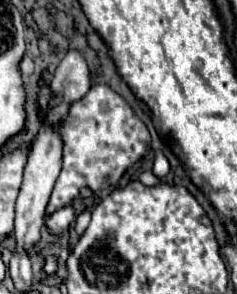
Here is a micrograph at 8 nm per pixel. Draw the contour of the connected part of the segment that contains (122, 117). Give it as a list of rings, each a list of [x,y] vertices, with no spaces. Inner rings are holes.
[[[93,85],[85,99],[77,101],[69,115],[61,121],[63,137],[63,169],[51,193],[47,211],[53,213],[69,205],[79,197],[81,187],[91,187],[93,191],[103,191],[115,187],[129,167],[139,163],[149,153],[151,135],[145,123],[137,117],[133,107],[113,89]]]

